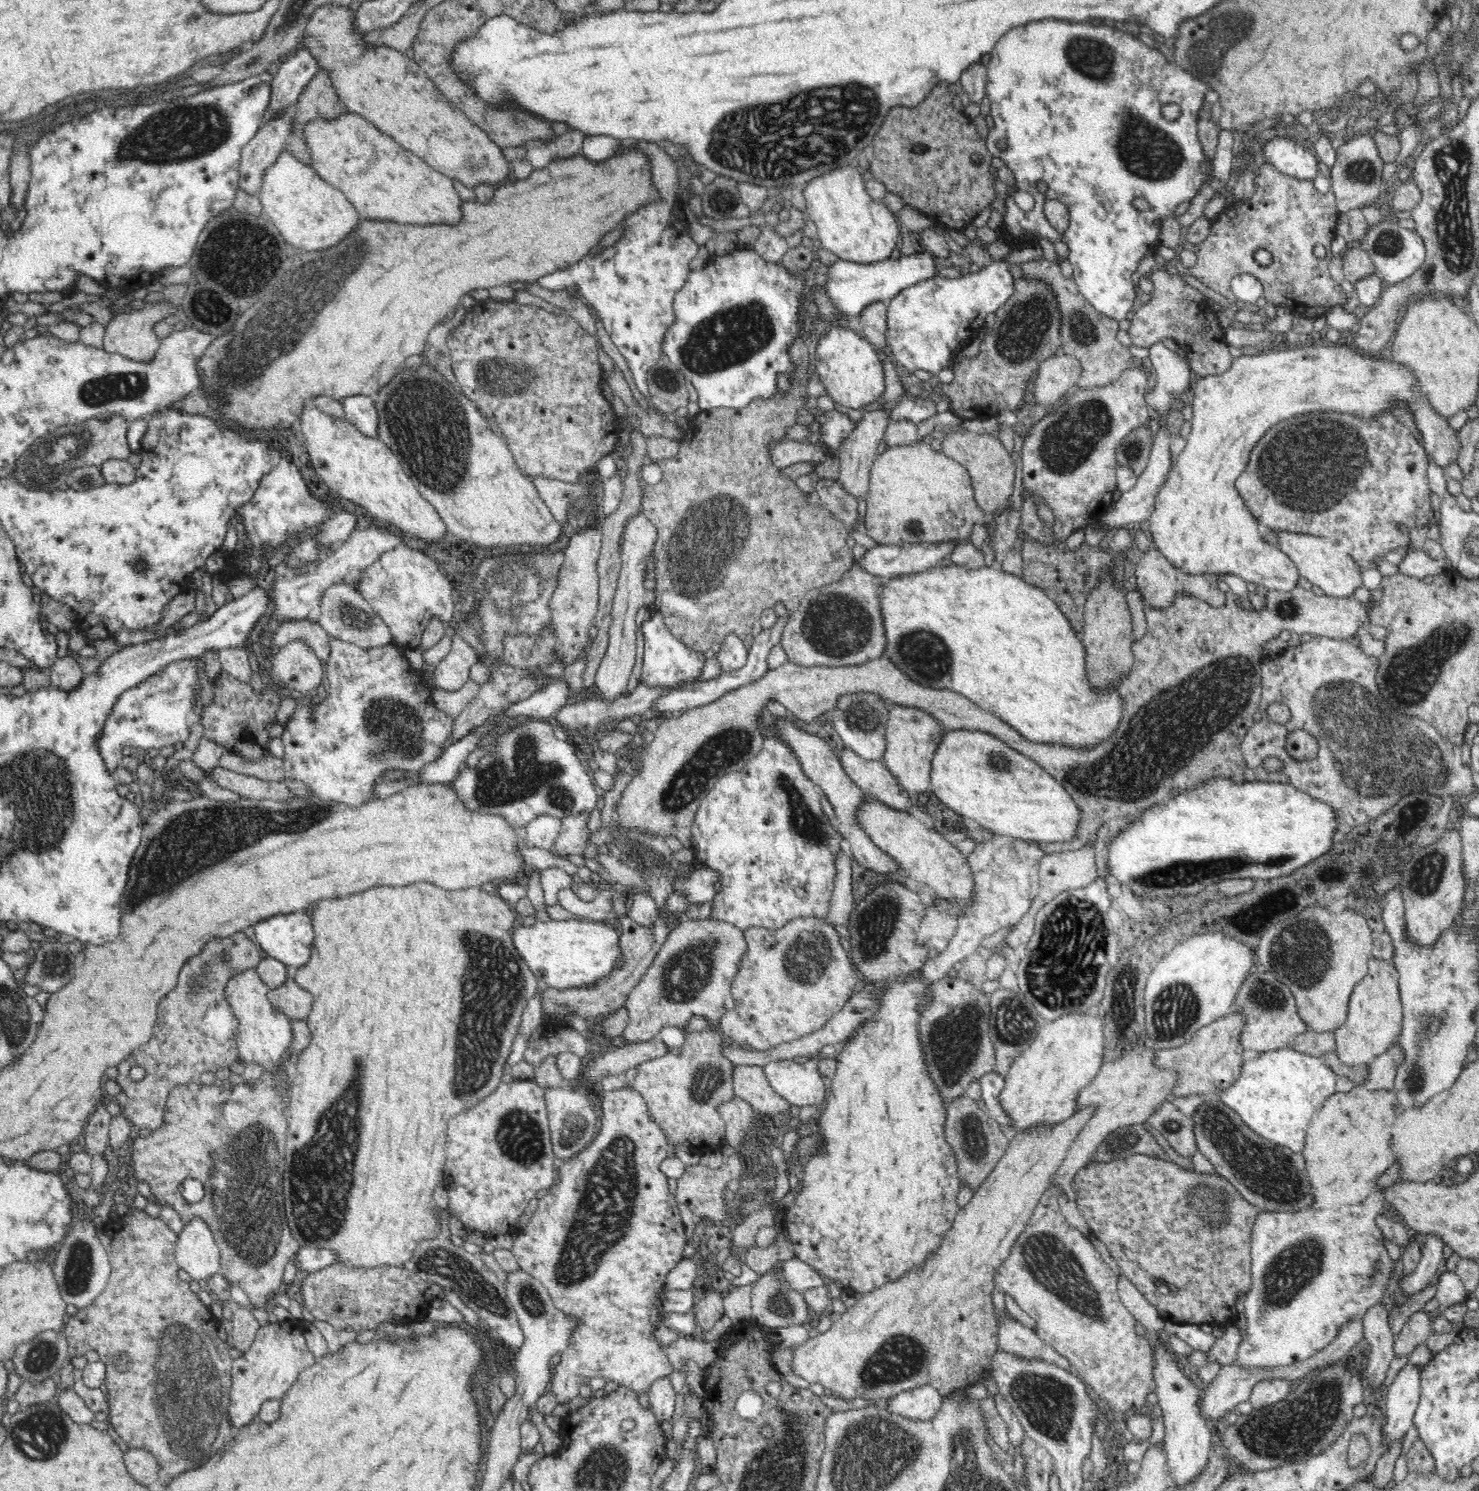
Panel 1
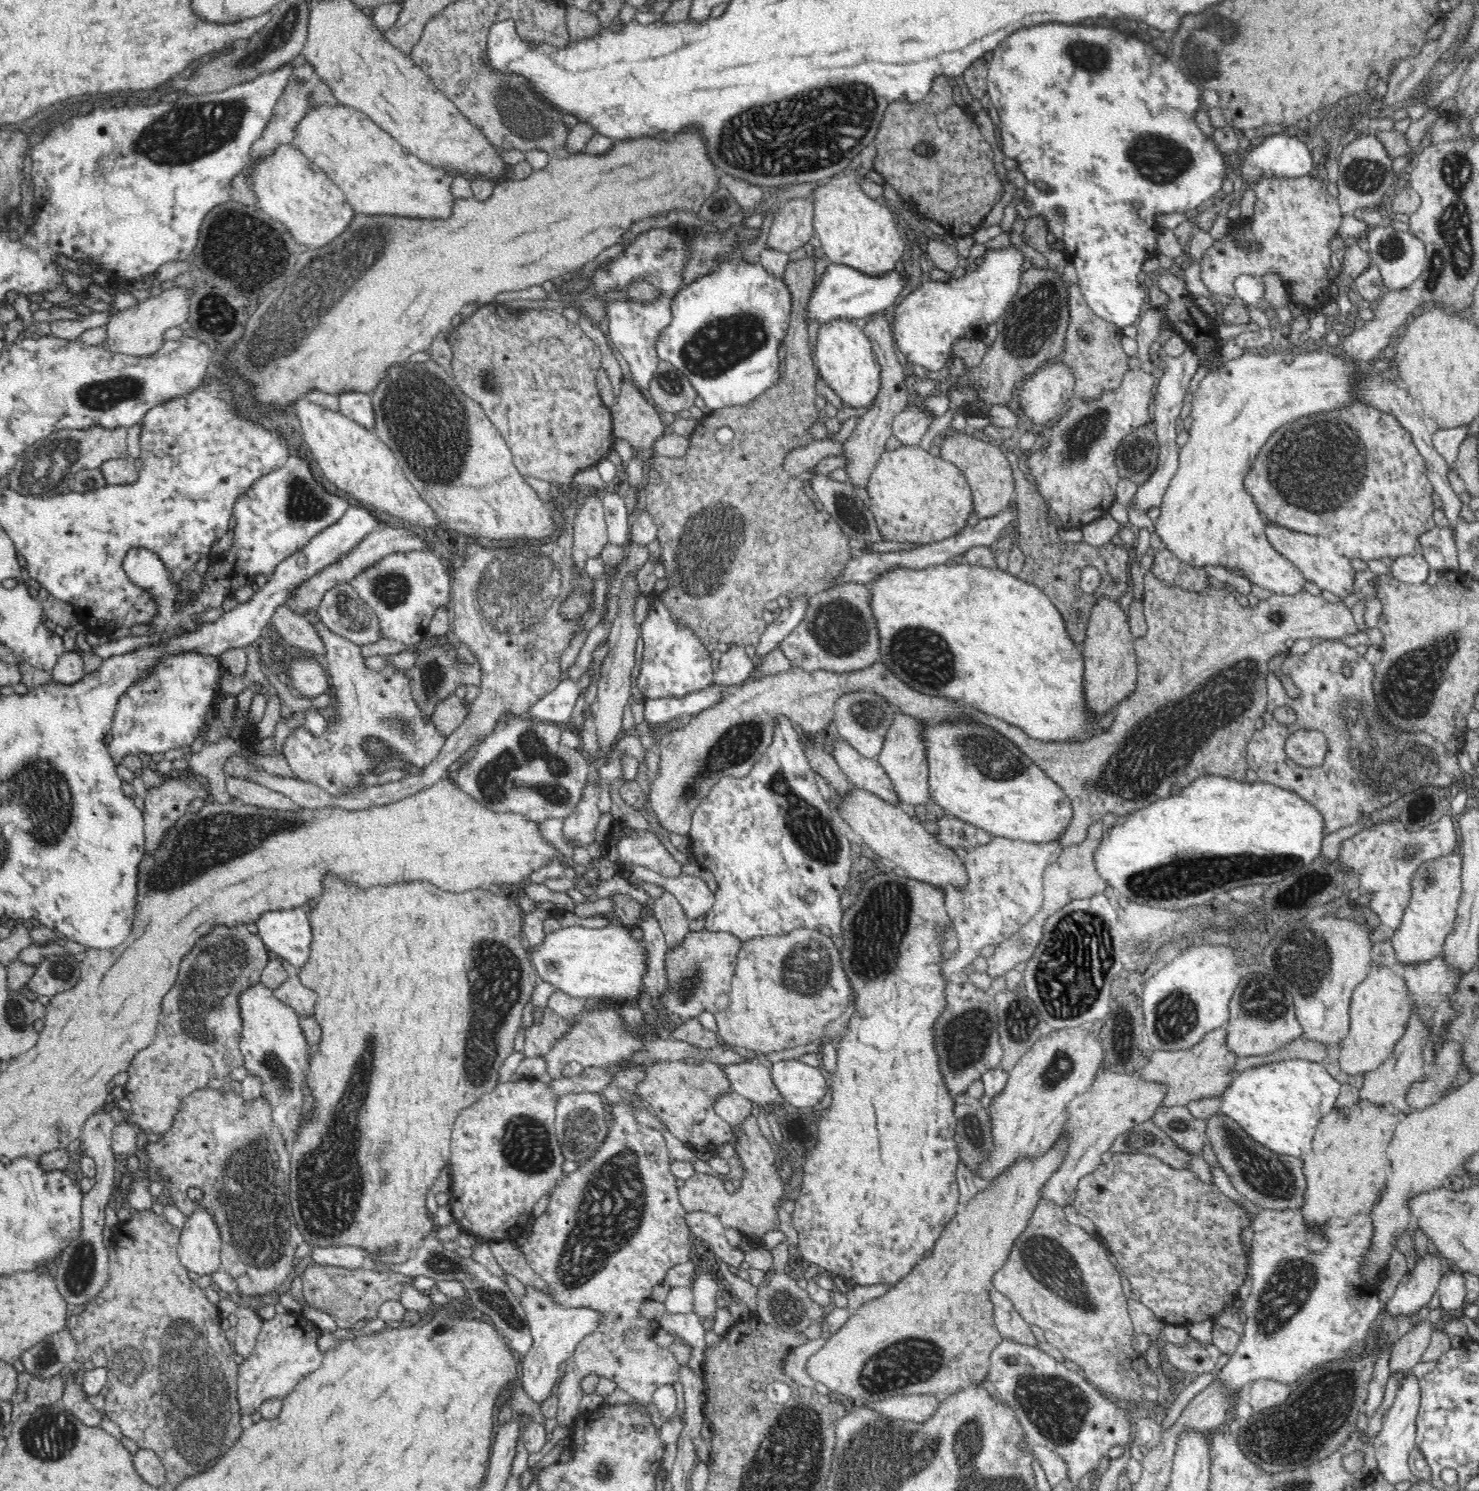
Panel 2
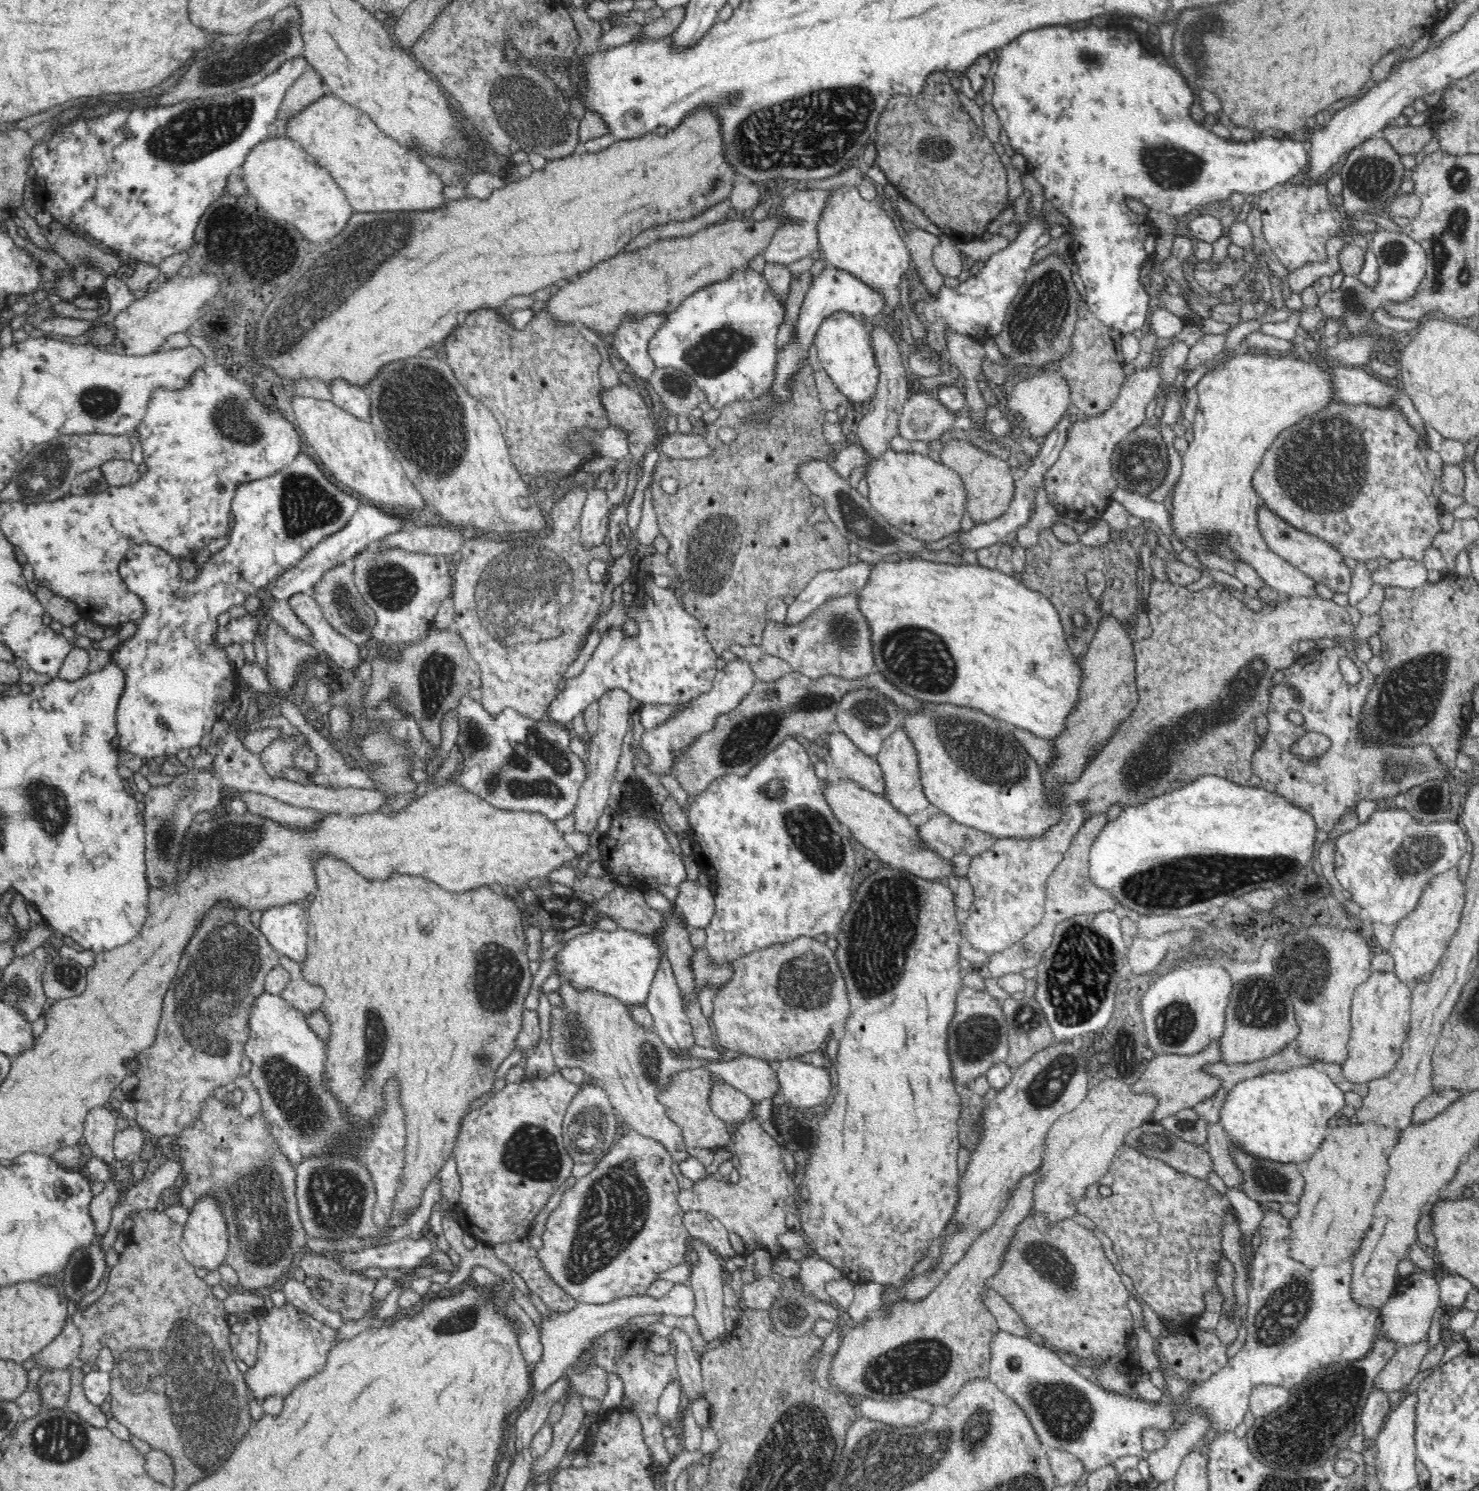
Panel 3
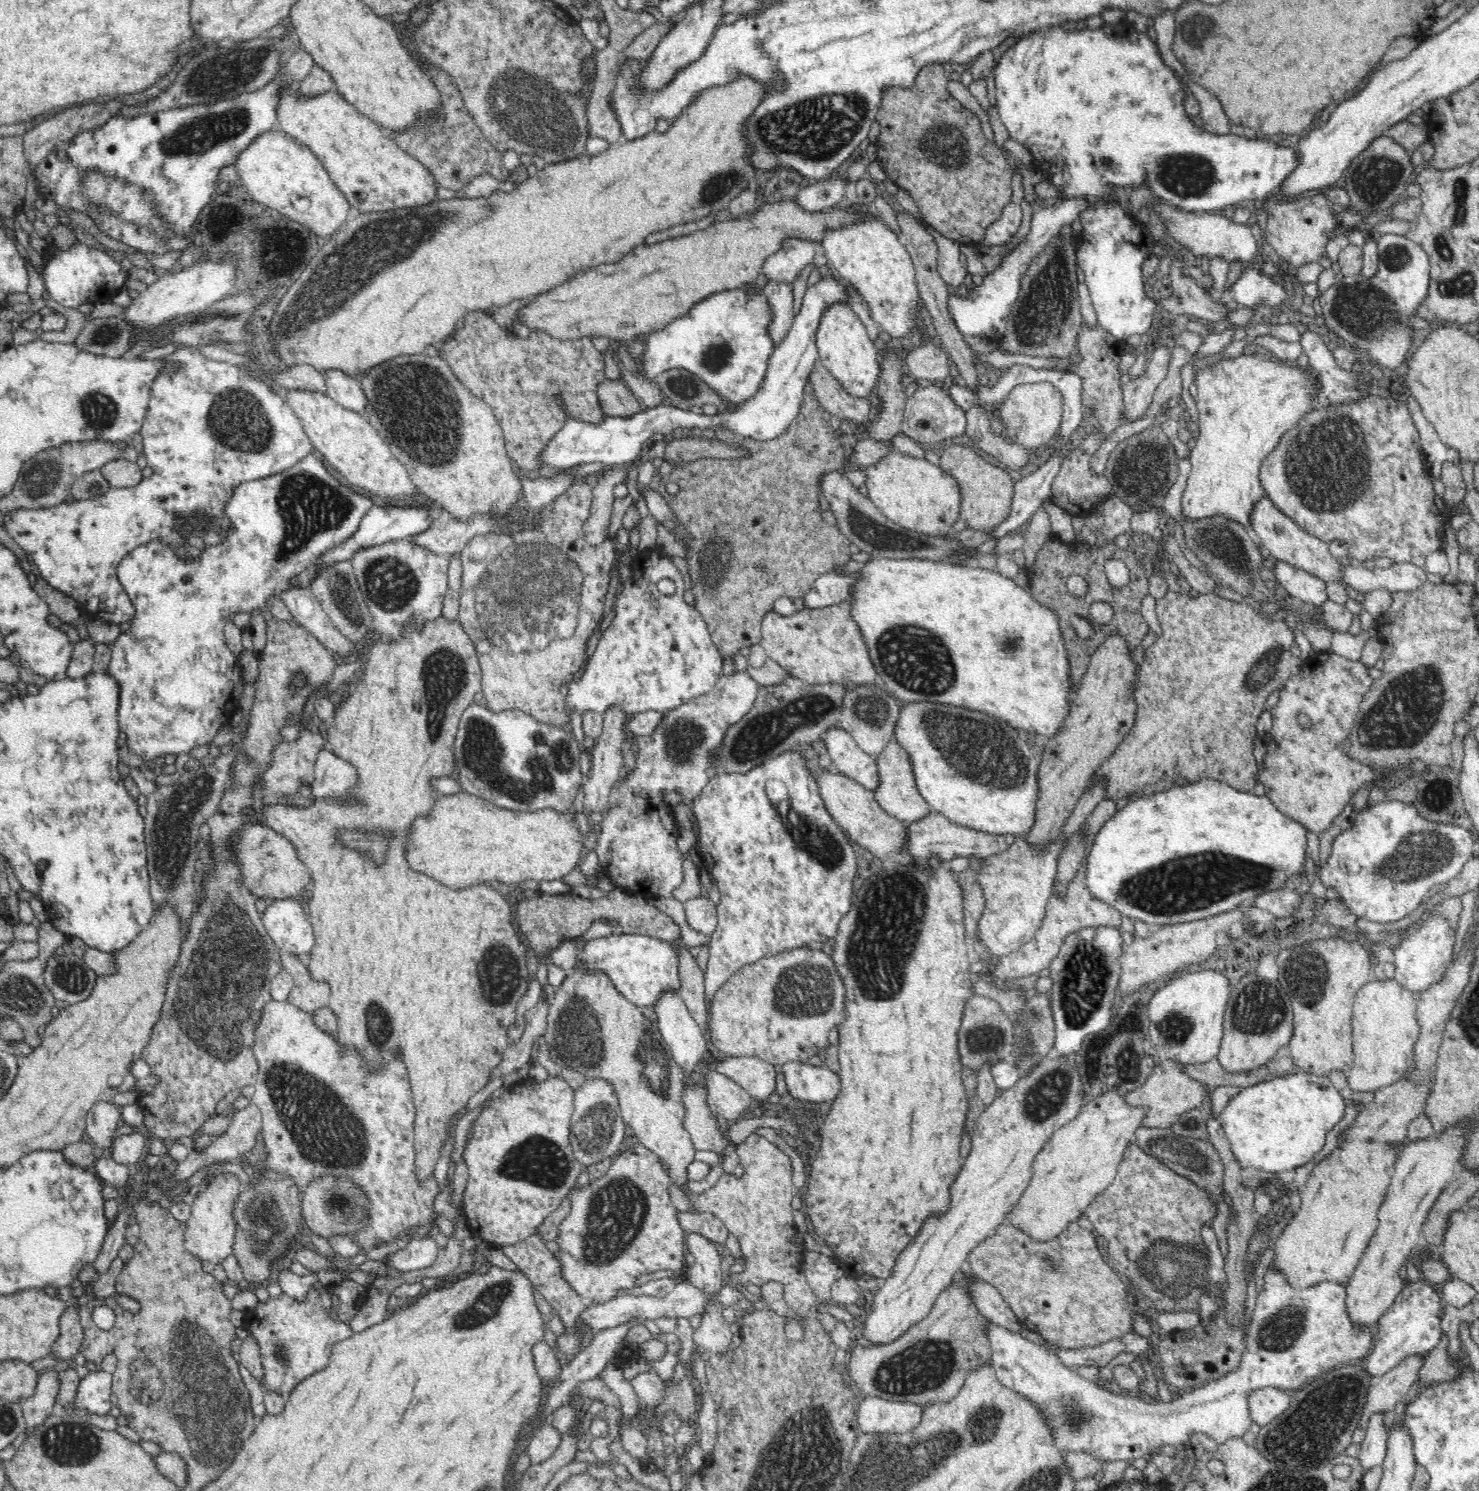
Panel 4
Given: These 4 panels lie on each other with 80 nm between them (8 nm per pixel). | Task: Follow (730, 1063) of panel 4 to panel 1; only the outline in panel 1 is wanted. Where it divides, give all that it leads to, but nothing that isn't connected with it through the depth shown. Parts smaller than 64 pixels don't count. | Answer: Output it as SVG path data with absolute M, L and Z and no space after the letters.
M736 1065L733 1068L733 1091L758 1110L766 1120L786 1117L791 1104L770 1085L761 1066Z

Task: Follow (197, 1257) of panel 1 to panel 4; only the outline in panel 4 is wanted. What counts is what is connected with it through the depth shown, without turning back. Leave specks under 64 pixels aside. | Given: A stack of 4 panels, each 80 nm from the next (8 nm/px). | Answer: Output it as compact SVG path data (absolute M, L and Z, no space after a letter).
M220 1173L210 1184L193 1192L190 1218L185 1222L184 1248L200 1261L216 1265L232 1255L236 1234L234 1202L242 1193L240 1185L240 1180L233 1173Z

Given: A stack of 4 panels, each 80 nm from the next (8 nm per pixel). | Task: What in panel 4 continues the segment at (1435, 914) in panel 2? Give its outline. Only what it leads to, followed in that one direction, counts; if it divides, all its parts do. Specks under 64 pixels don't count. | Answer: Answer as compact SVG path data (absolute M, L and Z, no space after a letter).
M1435 915L1423 923L1422 927L1416 929L1410 928L1408 936L1402 938L1402 942L1394 948L1394 962L1395 965L1395 981L1410 991L1410 993L1417 995L1426 991L1429 987L1440 983L1444 978L1444 970L1446 964L1452 958L1452 948L1454 946L1454 936L1456 931L1452 929L1452 925L1440 917Z

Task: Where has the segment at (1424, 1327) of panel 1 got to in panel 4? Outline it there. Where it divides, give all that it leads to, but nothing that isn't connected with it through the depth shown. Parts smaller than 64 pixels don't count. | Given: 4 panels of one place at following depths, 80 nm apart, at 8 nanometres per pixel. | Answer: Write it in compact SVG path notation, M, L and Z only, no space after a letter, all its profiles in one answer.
M1425 1354L1408 1356L1400 1365L1397 1365L1385 1376L1376 1378L1368 1387L1368 1398L1366 1398L1366 1412L1392 1412L1396 1406L1409 1403L1409 1395L1414 1392L1420 1369L1423 1366Z

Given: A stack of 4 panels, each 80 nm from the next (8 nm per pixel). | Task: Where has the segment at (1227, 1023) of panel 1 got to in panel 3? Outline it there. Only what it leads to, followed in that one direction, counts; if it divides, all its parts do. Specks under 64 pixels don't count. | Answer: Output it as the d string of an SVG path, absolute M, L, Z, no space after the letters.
M1220 1040L1212 1042L1204 1050L1186 1056L1182 1054L1152 1053L1149 1059L1146 1059L1146 1066L1142 1066L1143 1073L1141 1077L1131 1086L1133 1092L1138 1094L1151 1094L1157 1098L1157 1105L1151 1114L1149 1122L1160 1123L1160 1120L1168 1116L1178 1115L1179 1111L1192 1109L1194 1105L1202 1100L1211 1097L1223 1085L1221 1082L1205 1071L1205 1066L1221 1060Z

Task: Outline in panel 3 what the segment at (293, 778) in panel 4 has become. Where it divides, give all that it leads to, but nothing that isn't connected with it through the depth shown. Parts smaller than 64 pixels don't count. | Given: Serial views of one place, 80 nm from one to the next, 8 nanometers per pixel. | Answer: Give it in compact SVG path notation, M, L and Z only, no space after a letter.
M306 735L273 740L259 755L266 772L272 778L283 778L284 768L294 768L294 752L308 742Z

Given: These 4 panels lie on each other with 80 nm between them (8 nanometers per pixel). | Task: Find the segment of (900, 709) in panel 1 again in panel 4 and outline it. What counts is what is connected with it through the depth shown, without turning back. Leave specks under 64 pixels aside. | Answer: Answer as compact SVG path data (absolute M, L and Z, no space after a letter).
M892 738L886 748L875 756L880 775L879 785L873 790L876 802L892 817L904 824L916 822L932 812L929 804L917 789L909 752Z

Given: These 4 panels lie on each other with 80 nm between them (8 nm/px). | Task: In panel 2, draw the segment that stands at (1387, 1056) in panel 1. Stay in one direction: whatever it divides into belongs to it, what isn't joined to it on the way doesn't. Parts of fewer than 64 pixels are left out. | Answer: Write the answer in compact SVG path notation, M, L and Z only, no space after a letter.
M1411 1011L1409 1018L1405 1033L1394 1044L1394 1050L1392 1050L1390 1058L1386 1058L1376 1070L1366 1072L1364 1088L1360 1092L1361 1098L1364 1100L1369 1100L1372 1104L1379 1104L1379 1106L1391 1104L1396 1110L1403 1112L1406 1116L1412 1112L1406 1099L1410 1082L1416 1082L1416 1080L1422 1082L1424 1080L1424 1068L1426 1067L1424 1048L1432 1040L1430 1031L1426 1027L1426 1021L1422 1021L1416 1011Z

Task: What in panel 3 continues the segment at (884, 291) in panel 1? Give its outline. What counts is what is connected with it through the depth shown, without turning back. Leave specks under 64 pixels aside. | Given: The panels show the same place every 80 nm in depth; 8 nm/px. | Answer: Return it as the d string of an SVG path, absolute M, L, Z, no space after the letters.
M832 266L824 268L820 275L812 280L810 288L806 291L797 321L793 326L795 331L791 340L784 347L777 349L776 374L774 374L774 384L770 389L776 397L774 403L782 407L781 403L788 403L791 400L793 377L803 368L802 362L808 358L808 348L810 348L821 322L838 311L852 315L861 314L865 318L869 318L881 312L884 305L883 296L877 290L866 286L849 272Z

